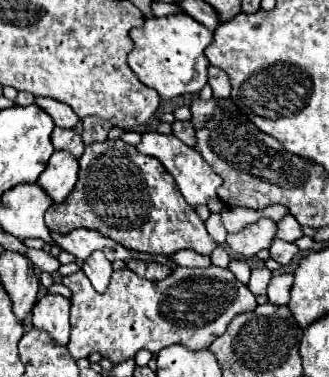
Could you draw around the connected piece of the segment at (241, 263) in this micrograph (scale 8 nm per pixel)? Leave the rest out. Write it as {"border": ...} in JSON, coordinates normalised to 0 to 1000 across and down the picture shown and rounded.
{"border":[[[708,690],[708,695],[696,700],[696,716],[714,727],[714,737],[720,737],[726,748],[739,748],[739,753],[757,748],[763,711],[757,711],[757,700],[751,700],[745,690]]]}

